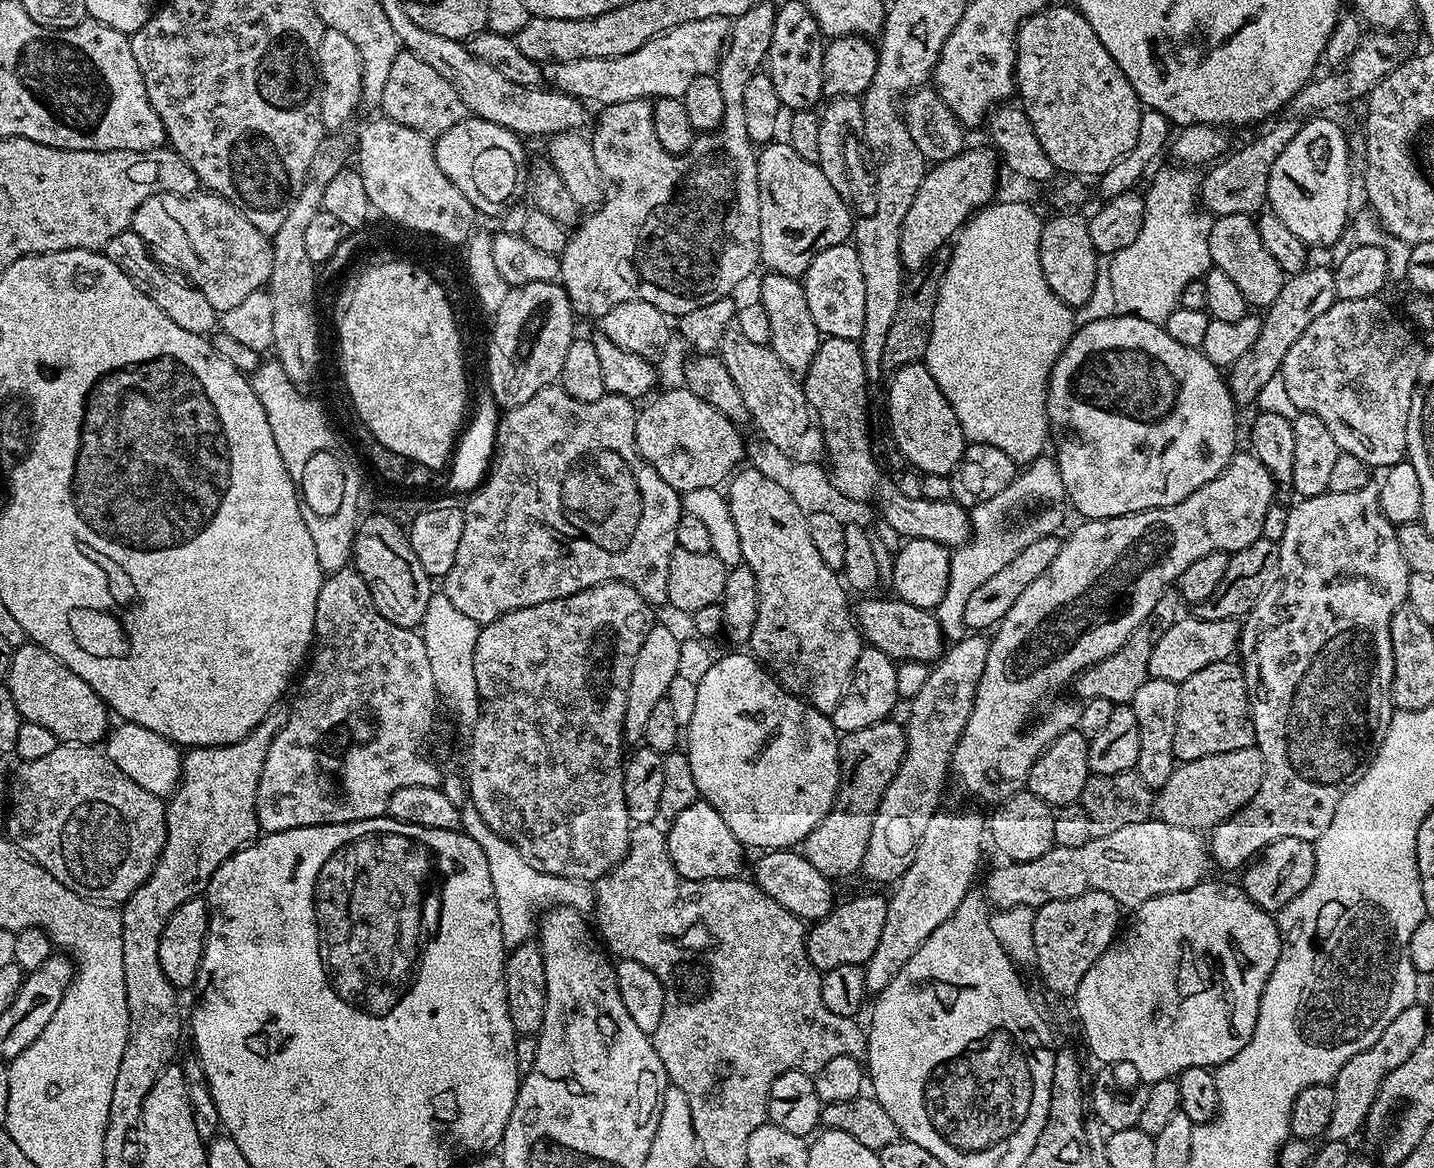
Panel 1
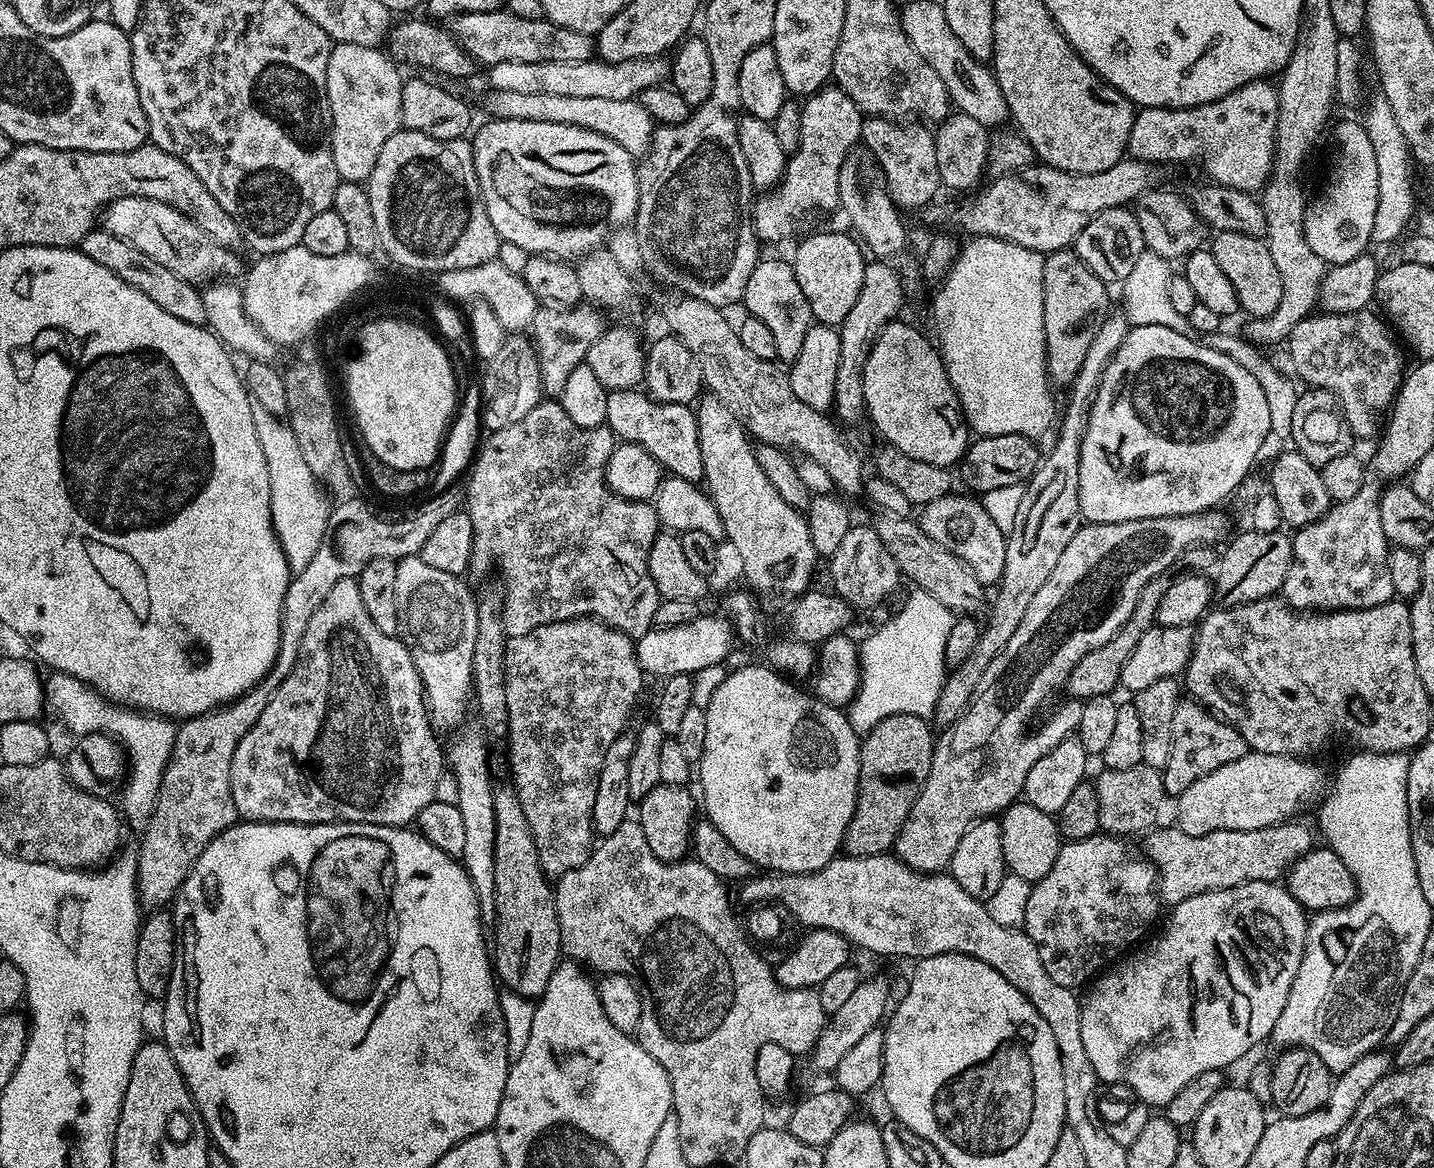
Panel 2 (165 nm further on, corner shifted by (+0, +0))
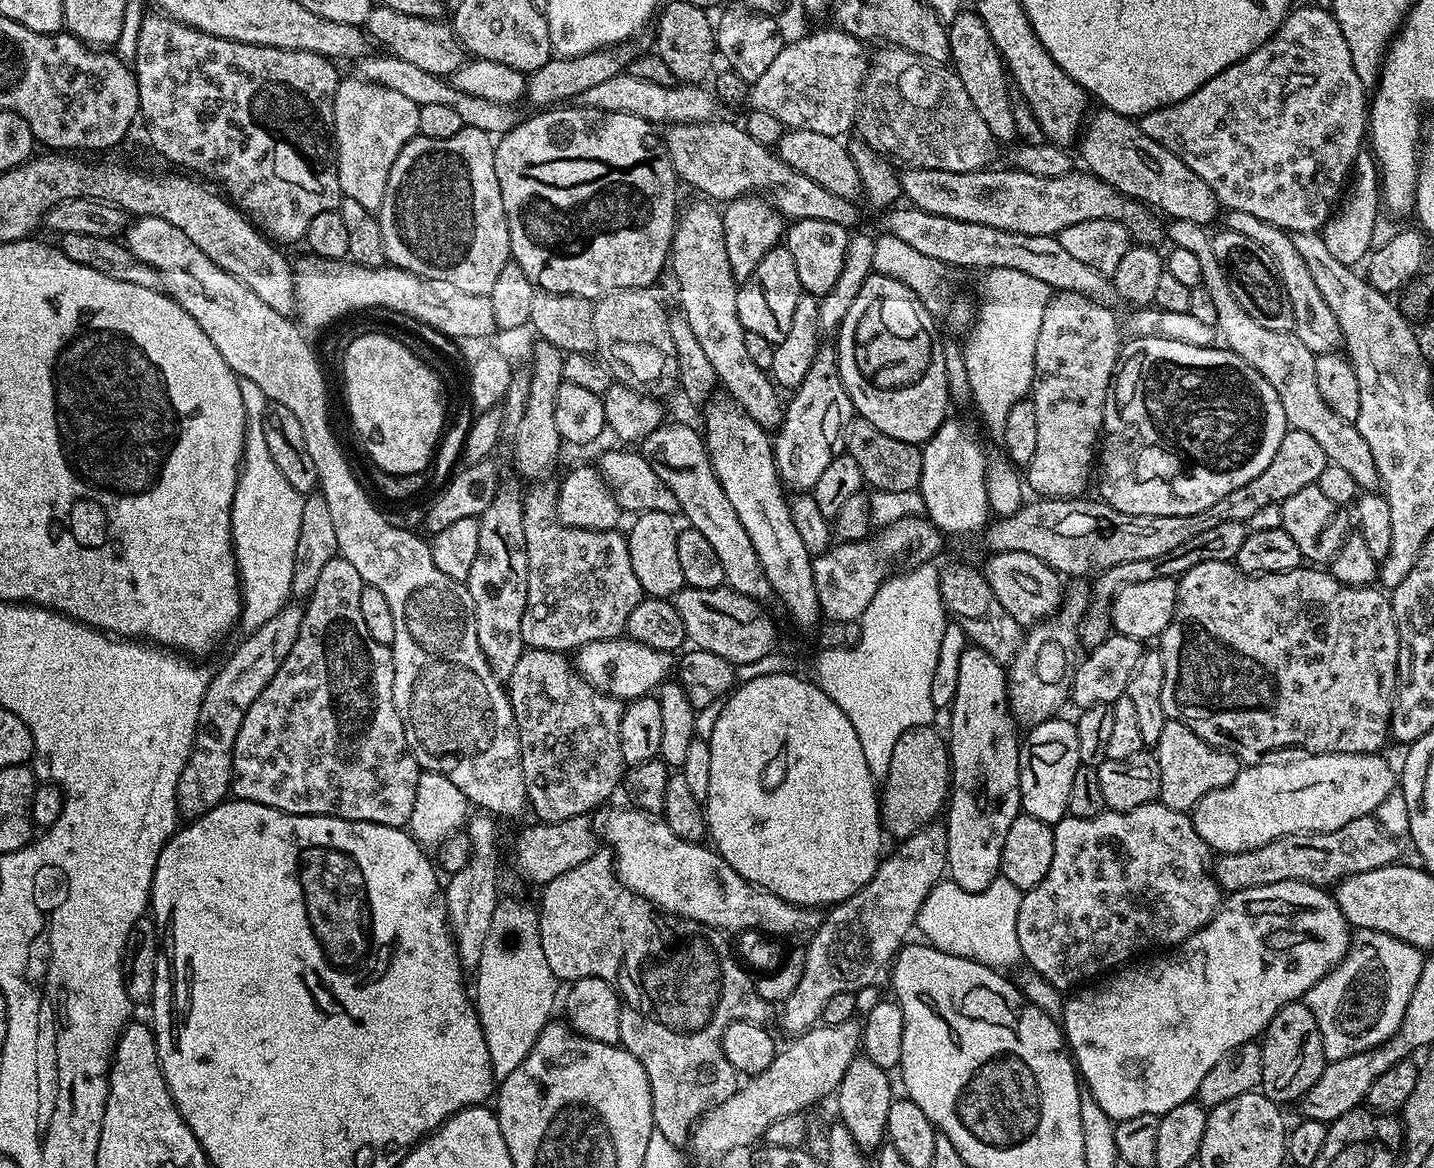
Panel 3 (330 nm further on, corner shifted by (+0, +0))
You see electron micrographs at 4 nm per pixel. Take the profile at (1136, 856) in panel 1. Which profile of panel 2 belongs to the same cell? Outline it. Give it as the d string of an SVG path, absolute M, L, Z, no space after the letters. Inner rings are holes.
M1296 823L1262 826L1262 830L1214 830L1201 836L1186 834L1175 826L1156 826L1143 837L1143 855L1158 873L1161 901L1175 906L1186 898L1194 898L1194 894L1206 894L1259 880L1276 882L1287 877L1288 871L1314 848L1311 830Z

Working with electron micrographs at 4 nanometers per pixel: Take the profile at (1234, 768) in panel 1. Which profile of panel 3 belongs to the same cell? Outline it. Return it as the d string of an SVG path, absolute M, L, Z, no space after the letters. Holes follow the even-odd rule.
M1273 750L1263 757L1259 762L1252 762L1249 766L1241 767L1238 778L1234 778L1234 782L1230 782L1228 786L1222 786L1222 790L1210 790L1210 794L1206 794L1206 798L1202 798L1191 810L1192 825L1194 830L1198 830L1198 838L1202 838L1202 842L1208 844L1209 849L1213 853L1223 854L1225 852L1241 852L1242 850L1250 850L1251 848L1261 848L1266 842L1270 842L1274 838L1282 838L1290 834L1298 834L1299 832L1329 832L1330 830L1338 830L1342 826L1346 826L1346 822L1354 822L1354 818L1362 818L1363 816L1371 816L1376 811L1376 807L1382 803L1397 787L1398 776L1392 768L1383 760L1380 754L1342 754L1341 752L1306 752L1303 750Z

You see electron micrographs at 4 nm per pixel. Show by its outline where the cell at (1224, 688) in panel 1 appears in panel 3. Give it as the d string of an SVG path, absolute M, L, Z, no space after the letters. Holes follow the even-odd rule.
M1170 720L1162 726L1162 738L1154 746L1158 770L1162 774L1159 803L1170 806L1170 810L1191 813L1192 808L1210 790L1222 790L1238 778L1242 767L1241 757L1235 756L1224 748L1215 748L1210 742L1198 738L1190 726L1177 720Z

